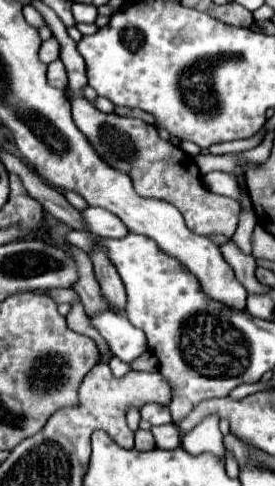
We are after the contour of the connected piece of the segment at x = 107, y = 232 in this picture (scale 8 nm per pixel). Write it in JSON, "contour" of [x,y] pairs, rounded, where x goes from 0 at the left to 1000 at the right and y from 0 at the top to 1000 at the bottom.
{"contour":[[[313,428],[298,436],[298,449],[320,465],[320,473],[349,486],[371,490],[451,490],[465,481],[458,465],[444,461],[444,453],[415,440],[400,440],[393,432],[356,432],[356,428]]]}

